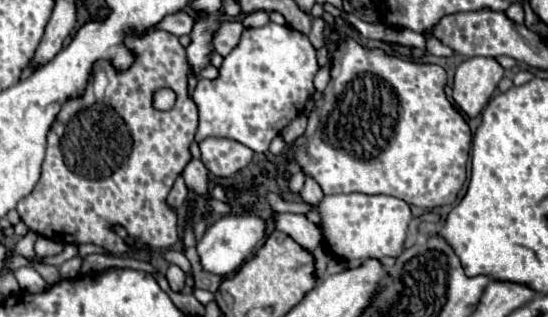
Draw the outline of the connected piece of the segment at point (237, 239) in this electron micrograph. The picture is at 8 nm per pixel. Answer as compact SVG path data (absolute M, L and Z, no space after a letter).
M229 214L219 218L205 230L203 238L197 242L197 254L203 270L217 276L233 274L247 260L247 256L253 254L257 242L261 242L263 236L265 236L265 222L255 214Z

